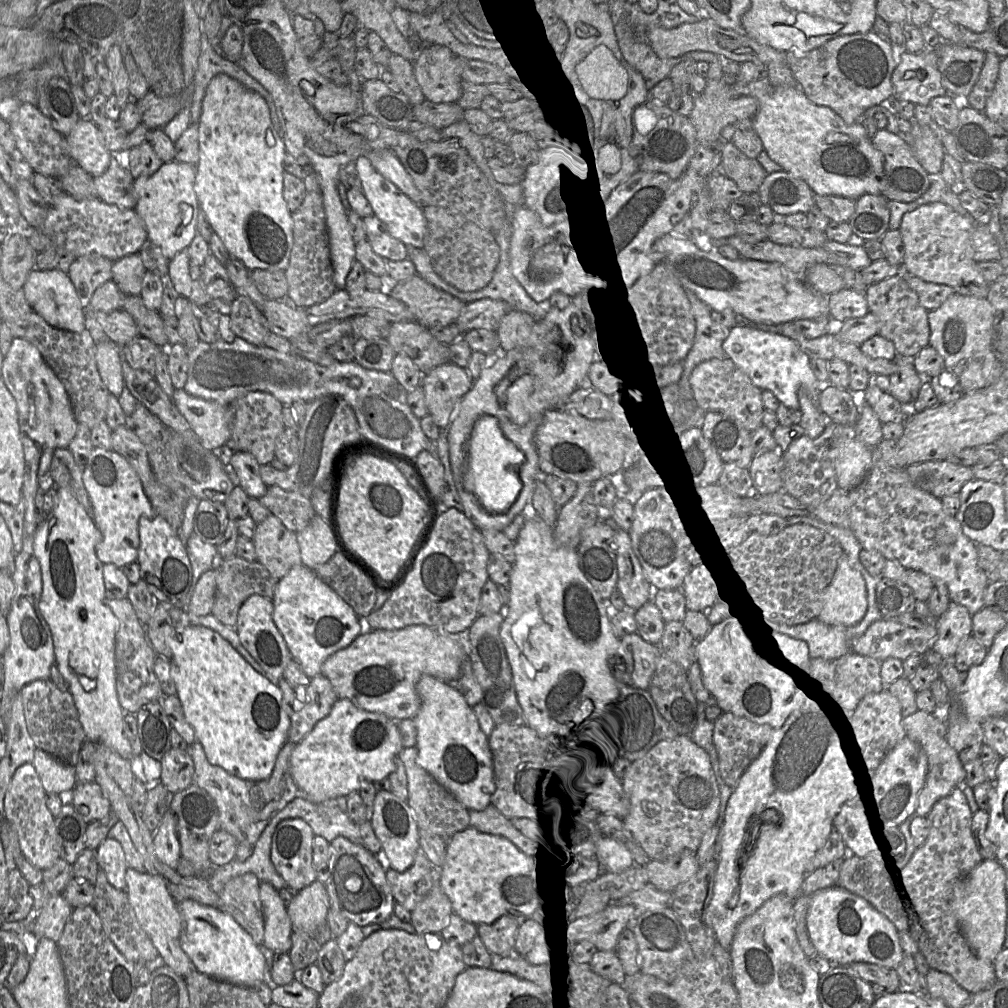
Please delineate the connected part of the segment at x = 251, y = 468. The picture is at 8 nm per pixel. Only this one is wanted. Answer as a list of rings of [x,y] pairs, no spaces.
[[[248,451],[234,452],[230,464],[238,477],[239,486],[251,498],[259,500],[263,497],[268,486],[260,475],[260,464]]]

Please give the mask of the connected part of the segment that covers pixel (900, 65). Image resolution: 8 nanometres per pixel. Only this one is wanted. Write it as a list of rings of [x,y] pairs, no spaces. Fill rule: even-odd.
[[[925,47],[918,53],[899,51],[892,85],[895,100],[907,100],[915,105],[928,105],[933,98],[946,95],[938,70],[937,48]]]

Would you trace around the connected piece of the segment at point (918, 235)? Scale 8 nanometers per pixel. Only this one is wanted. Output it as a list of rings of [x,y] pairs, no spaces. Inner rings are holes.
[[[941,202],[906,212],[899,227],[905,247],[903,270],[927,282],[948,285],[956,293],[987,298],[990,283],[979,271],[973,254],[971,237],[975,226],[969,215],[961,215]]]

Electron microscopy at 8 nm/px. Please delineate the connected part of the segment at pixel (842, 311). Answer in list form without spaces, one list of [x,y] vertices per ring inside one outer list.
[[[846,287],[828,296],[830,317],[840,324],[847,319],[865,315],[868,311],[866,289]]]

